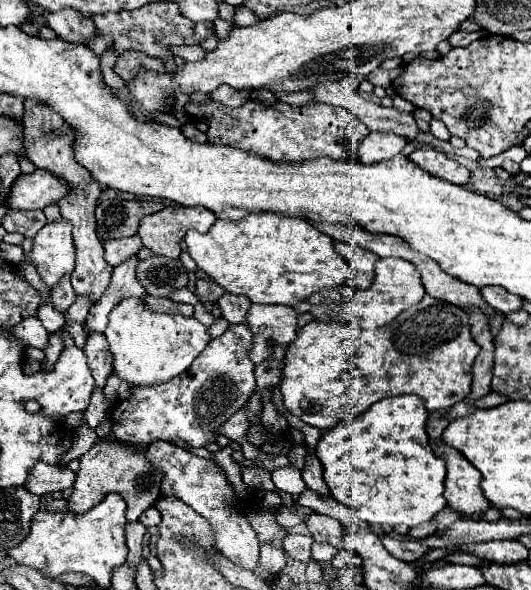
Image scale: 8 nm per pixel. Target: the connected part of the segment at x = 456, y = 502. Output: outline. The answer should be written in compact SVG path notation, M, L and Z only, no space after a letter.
M431 411L429 419L427 419L427 433L429 433L429 441L431 441L431 449L437 457L441 457L447 463L447 479L445 479L445 499L453 509L461 509L463 519L473 519L477 521L481 517L483 511L489 509L489 501L483 497L483 489L481 489L481 473L477 473L477 469L453 447L445 445L441 439L443 429L449 425L447 421L447 411Z

